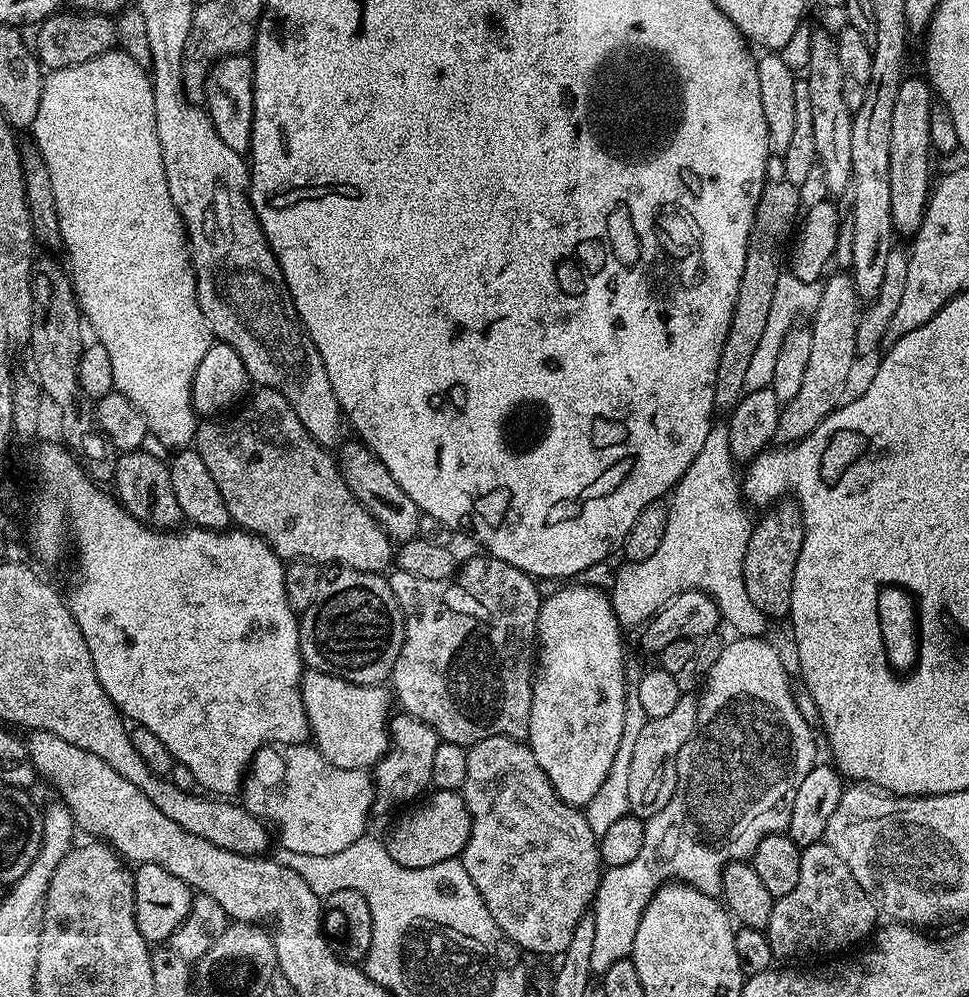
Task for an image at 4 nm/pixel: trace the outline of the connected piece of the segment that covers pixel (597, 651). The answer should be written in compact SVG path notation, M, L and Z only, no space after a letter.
M580 582L569 583L572 584L569 588L560 588L549 596L547 593L540 601L526 743L560 799L570 805L586 806L598 794L602 782L606 782L610 762L614 762L618 742L622 742L622 718L626 710L624 640L620 637L622 625L614 614L609 593L576 583Z

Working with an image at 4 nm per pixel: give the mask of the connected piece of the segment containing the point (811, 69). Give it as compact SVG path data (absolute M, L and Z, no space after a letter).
M824 28L811 29L810 62L806 69L806 79L810 90L810 110L814 110L814 146L816 159L826 174L829 193L847 193L852 183L852 163L850 162L850 130L852 114L844 97L844 75L842 62L838 58L836 36Z

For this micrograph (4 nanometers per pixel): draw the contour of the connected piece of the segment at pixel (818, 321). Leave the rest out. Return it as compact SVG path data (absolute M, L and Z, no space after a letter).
M851 275L828 278L823 281L822 298L818 298L816 311L810 316L810 363L806 366L806 375L802 377L802 387L780 410L775 438L775 443L780 446L797 444L810 435L835 408L840 407L845 399L848 379L852 376L852 367L858 361L856 324L860 320L862 301L856 294Z

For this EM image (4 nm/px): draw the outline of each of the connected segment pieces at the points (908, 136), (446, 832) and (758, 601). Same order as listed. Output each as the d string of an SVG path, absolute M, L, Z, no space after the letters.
M909 75L898 86L898 98L894 101L894 119L890 125L890 204L893 217L903 212L923 213L928 206L932 159L934 153L930 142L930 114L934 93L927 81Z
M437 789L420 803L386 838L388 853L394 862L407 869L424 869L459 857L471 834L471 818L461 793Z
M792 498L781 500L784 501L774 505L757 524L755 521L754 527L749 531L742 566L746 594L750 594L750 602L754 602L754 606L758 606L758 610L762 610L766 618L789 615L792 583L804 545L804 519L799 503Z

